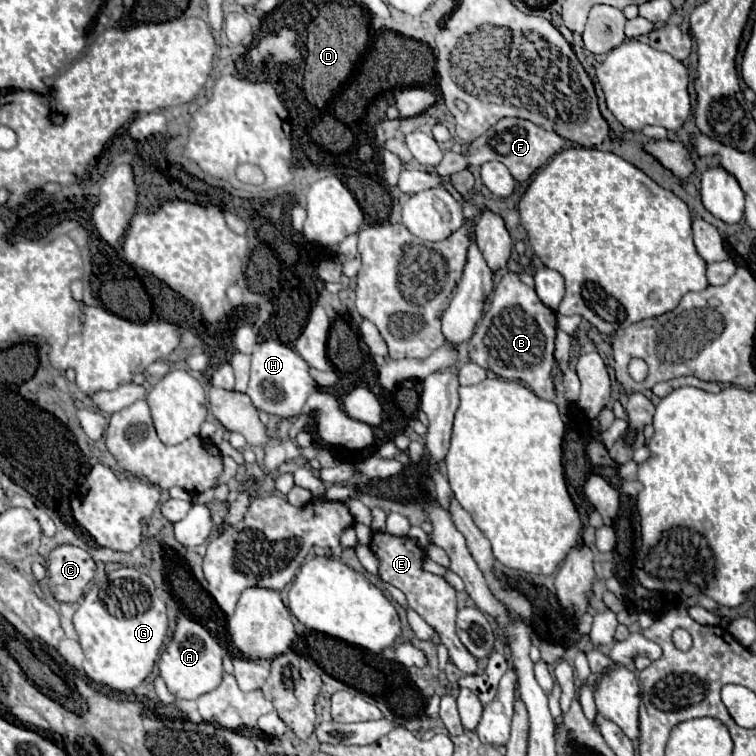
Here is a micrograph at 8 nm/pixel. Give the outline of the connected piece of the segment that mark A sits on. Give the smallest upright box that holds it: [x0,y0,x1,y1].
[158,615,233,699]

